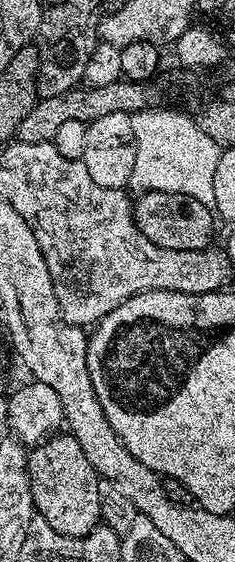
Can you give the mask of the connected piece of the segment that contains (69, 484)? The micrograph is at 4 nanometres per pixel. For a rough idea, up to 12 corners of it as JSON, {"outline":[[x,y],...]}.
{"outline":[[71,433],[28,450],[35,513],[62,536],[100,516],[96,469]]}

